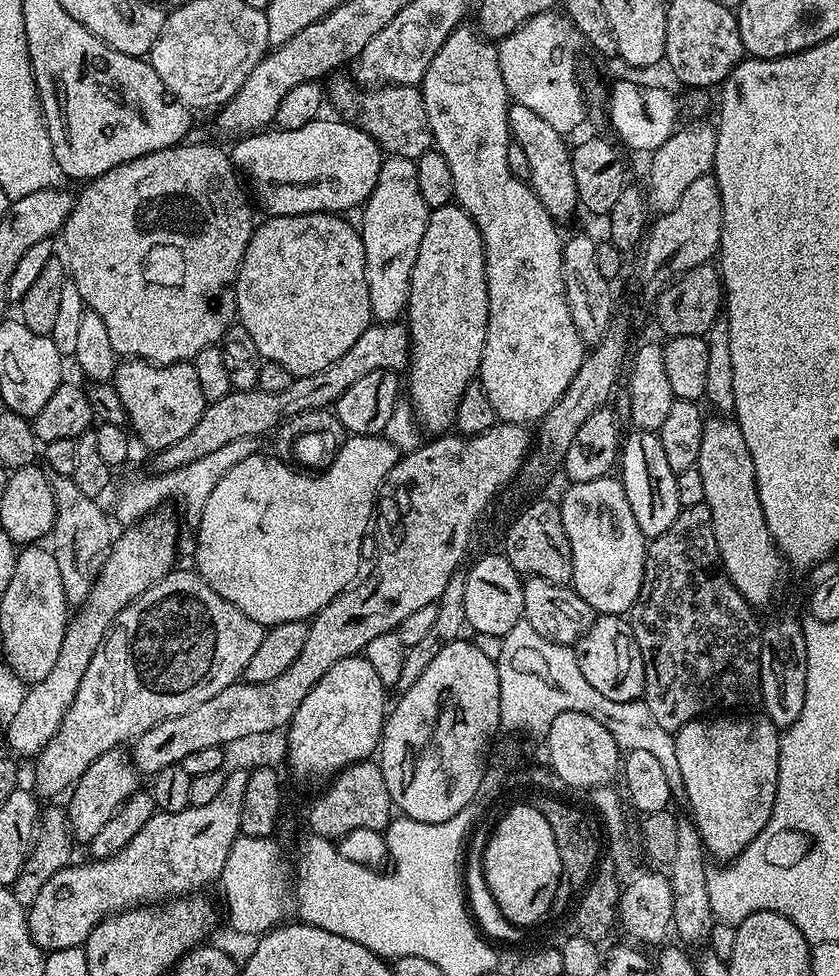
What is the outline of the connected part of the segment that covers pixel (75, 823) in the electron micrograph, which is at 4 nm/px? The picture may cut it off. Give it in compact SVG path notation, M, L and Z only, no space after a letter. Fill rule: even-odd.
M123 747L114 750L106 750L102 758L90 762L90 766L84 771L76 783L70 789L72 801L66 804L68 813L68 827L74 833L75 839L87 842L106 826L106 822L127 802L141 787L141 773L136 771L136 765L132 762L132 757Z

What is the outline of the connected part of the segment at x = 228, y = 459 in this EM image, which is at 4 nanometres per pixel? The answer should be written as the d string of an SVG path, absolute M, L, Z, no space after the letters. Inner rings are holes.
M257 437L238 438L238 442L229 442L226 446L214 450L210 454L206 454L206 458L198 458L196 462L190 462L186 466L182 466L178 470L170 470L169 472L157 472L148 474L145 480L136 480L133 484L128 484L120 492L120 497L116 500L116 516L115 519L121 520L121 525L127 526L136 523L137 520L143 520L145 516L149 516L151 512L163 509L167 500L172 500L177 496L180 504L184 507L184 516L192 523L192 526L199 525L200 515L206 506L206 498L210 498L210 494L214 490L214 486L218 486L218 481L222 479L234 466L238 466L238 462L242 462L246 458L257 455L258 448Z

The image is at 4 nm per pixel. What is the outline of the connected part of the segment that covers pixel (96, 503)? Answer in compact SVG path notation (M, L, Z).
M52 474L49 475L48 481L54 490L54 510L56 511L54 526L50 533L50 547L54 554L54 562L58 562L58 570L62 574L62 586L69 605L80 606L83 605L85 598L90 594L90 590L100 573L100 567L104 564L104 557L107 556L108 550L112 546L114 539L113 521L110 516L110 521L108 521L107 514L100 509L101 501L82 494L82 490L78 490L78 486L73 482L71 476Z

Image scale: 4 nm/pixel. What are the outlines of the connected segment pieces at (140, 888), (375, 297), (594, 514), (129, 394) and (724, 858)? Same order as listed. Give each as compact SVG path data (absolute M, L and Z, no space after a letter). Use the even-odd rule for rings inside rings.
M229 771L214 802L189 806L178 813L158 810L117 856L88 864L73 862L58 870L38 890L38 898L26 910L30 938L45 953L79 948L88 941L96 924L115 913L184 898L199 893L196 891L211 880L219 881L222 866L226 866L226 854L230 854L230 846L234 846L240 835L247 782L247 771Z
M388 156L378 170L377 185L362 205L358 231L366 250L366 282L370 290L370 310L373 317L380 322L396 322L405 315L410 294L410 274L418 258L418 246L422 246L422 234L426 234L426 222L429 214L426 198L418 190L418 170L416 161L410 158Z
M615 475L594 478L594 482L569 483L564 497L558 500L562 514L562 526L571 546L571 587L599 615L625 615L631 611L641 592L647 539L638 528L634 510L630 510L630 498L626 498L623 483Z
M128 358L123 362L117 363L114 385L118 392L118 397L122 400L122 406L125 407L127 423L130 428L131 426L133 428L131 428L131 431L133 433L136 431L140 435L141 442L146 447L152 448L151 450L169 448L174 446L174 442L178 442L181 438L186 438L186 434L190 434L190 430L194 430L194 426L198 426L206 407L206 401L198 382L198 374L194 374L194 366L191 362L157 366L148 363L146 360Z
M712 714L707 718L691 720L686 722L686 726L682 726L674 733L676 737L676 749L678 750L678 766L682 770L682 782L684 783L683 799L688 799L688 808L690 819L700 835L700 841L704 844L704 851L709 857L712 856L716 862L731 862L737 856L742 854L742 850L746 846L750 846L750 842L754 842L754 838L758 838L758 834L762 834L762 830L766 826L766 822L770 822L770 814L774 810L774 798L778 790L778 754L780 753L780 737L781 733L774 726L774 722L770 722L770 718L763 714L757 716L748 716L752 714Z

